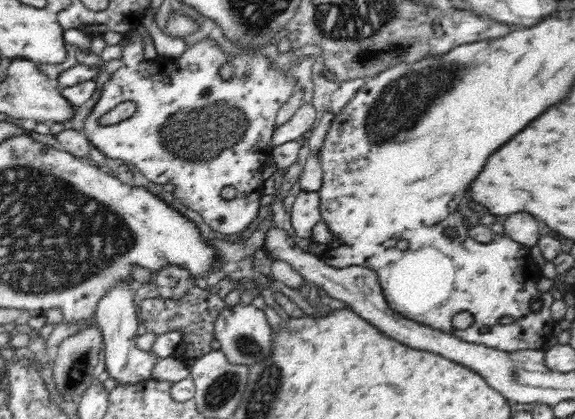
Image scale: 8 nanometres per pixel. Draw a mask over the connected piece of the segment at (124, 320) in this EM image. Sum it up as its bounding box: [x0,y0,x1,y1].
[95,283,157,387]

